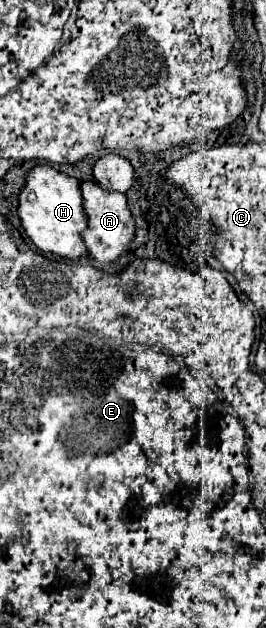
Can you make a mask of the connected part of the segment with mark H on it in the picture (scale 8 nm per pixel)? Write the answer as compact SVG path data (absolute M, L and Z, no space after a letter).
M48 164L32 168L26 178L26 186L20 194L18 214L28 238L42 252L50 252L72 260L88 254L88 246L84 242L84 230L88 228L88 220L84 214L80 182L76 182L76 178L58 172Z

